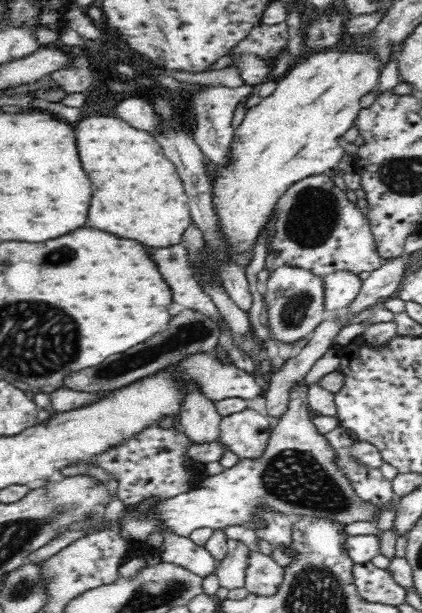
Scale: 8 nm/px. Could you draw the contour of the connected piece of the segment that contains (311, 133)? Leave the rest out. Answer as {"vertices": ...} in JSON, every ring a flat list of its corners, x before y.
{"vertices":[[346,35,338,45,308,57,303,63,294,63,285,76,276,81,274,92,249,108,242,123,236,127,231,145,232,163,228,167,218,165,218,177,211,189,224,236,230,240,238,264,247,267,252,261,256,237,274,214,275,203,284,190,299,179,329,173,345,155,340,139,358,117,360,99,370,91,376,91,384,68,375,47,371,47,371,43,359,43,361,38,368,36]]}

